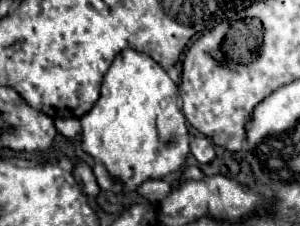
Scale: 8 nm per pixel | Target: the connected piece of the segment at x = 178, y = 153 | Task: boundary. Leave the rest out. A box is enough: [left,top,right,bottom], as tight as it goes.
[81,48,189,190]

